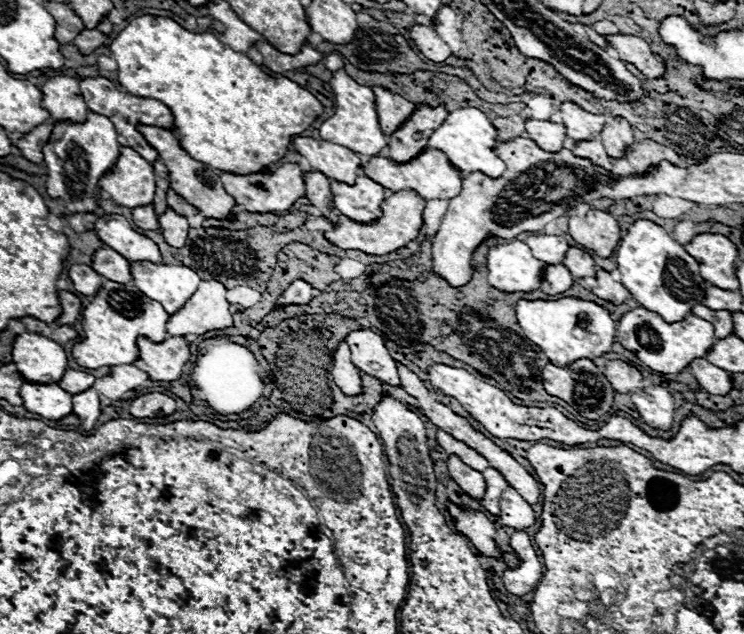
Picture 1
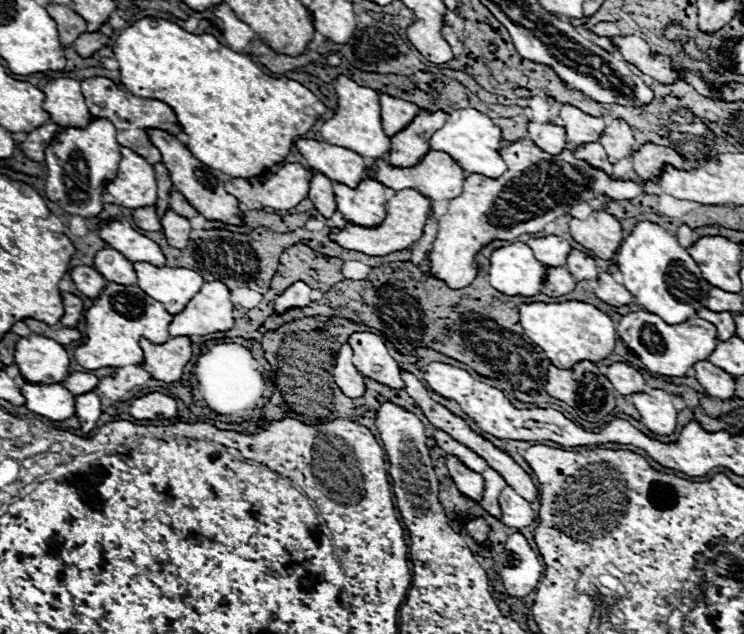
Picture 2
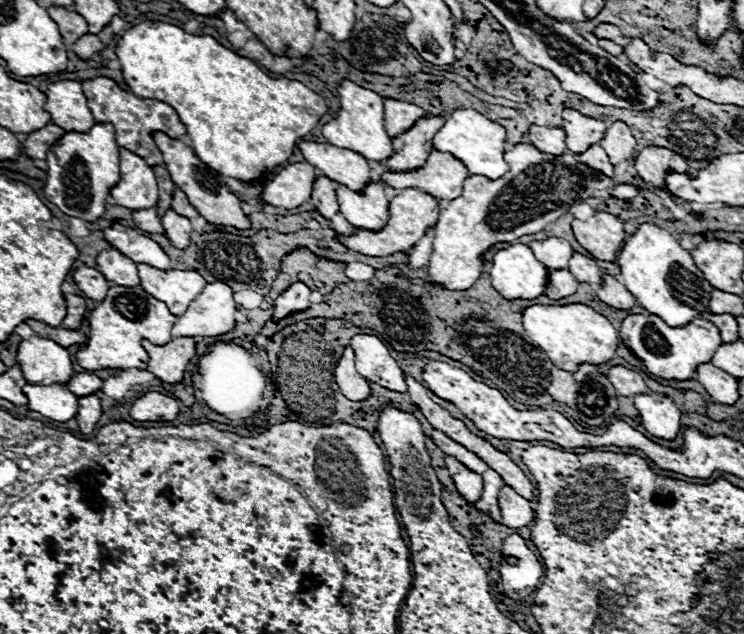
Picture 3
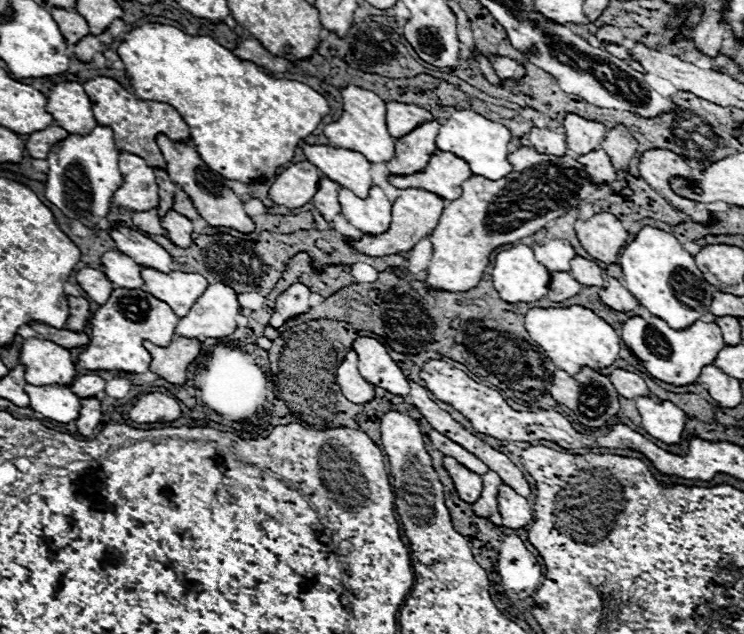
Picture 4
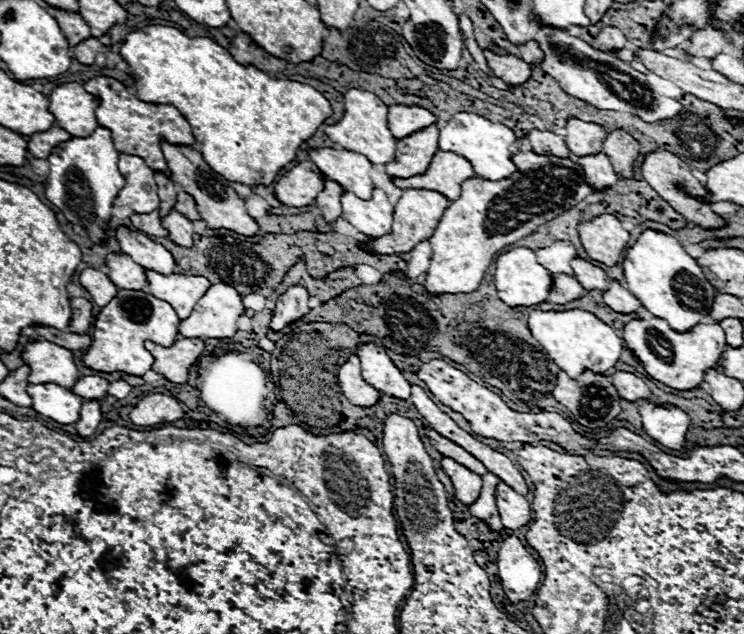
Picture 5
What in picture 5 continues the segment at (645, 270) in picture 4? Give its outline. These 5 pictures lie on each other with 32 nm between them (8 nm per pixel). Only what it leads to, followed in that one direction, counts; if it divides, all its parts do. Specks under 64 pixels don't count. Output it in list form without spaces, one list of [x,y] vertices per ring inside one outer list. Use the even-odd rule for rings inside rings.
[[[644,230],[640,238],[626,250],[622,258],[626,288],[638,296],[640,304],[654,316],[666,320],[670,328],[688,332],[698,322],[708,320],[710,304],[718,290],[704,278],[696,260],[670,234],[658,230]]]

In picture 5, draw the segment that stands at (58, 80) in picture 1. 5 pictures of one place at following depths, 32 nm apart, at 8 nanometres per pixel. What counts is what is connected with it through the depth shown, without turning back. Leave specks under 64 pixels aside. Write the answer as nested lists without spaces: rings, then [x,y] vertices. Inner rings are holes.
[[[76,82],[60,84],[48,96],[48,110],[56,118],[56,126],[64,128],[72,136],[90,136],[98,128],[94,110],[98,100],[84,92],[84,86]]]

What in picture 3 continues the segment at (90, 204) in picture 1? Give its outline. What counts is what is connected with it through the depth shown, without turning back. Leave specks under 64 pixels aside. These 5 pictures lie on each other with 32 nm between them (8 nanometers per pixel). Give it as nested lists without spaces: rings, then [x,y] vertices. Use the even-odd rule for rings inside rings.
[[[94,122],[88,132],[66,132],[50,146],[50,152],[54,152],[58,158],[46,158],[48,178],[44,196],[68,216],[78,216],[86,222],[98,220],[106,210],[110,186],[114,186],[120,178],[120,148],[116,144],[114,126]]]

